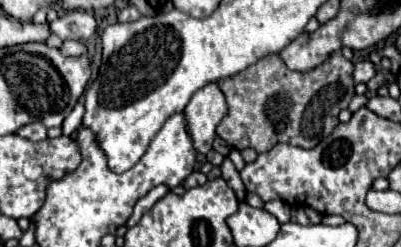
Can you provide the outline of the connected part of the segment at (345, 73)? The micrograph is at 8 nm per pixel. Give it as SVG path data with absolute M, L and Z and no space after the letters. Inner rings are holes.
M335 50L321 66L309 72L293 72L285 68L279 54L261 58L241 74L219 80L219 90L225 94L229 112L219 122L217 134L235 150L253 148L269 152L275 144L285 142L299 148L315 148L339 124L339 110L347 108L355 96L355 82L351 80L353 64Z

